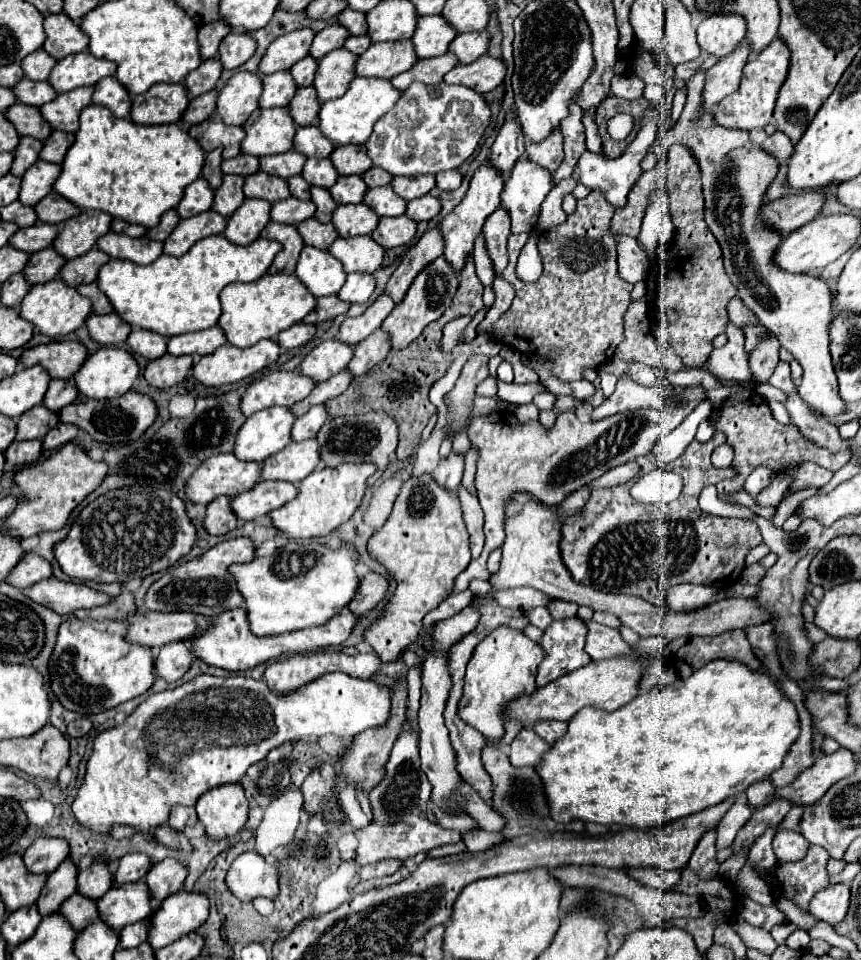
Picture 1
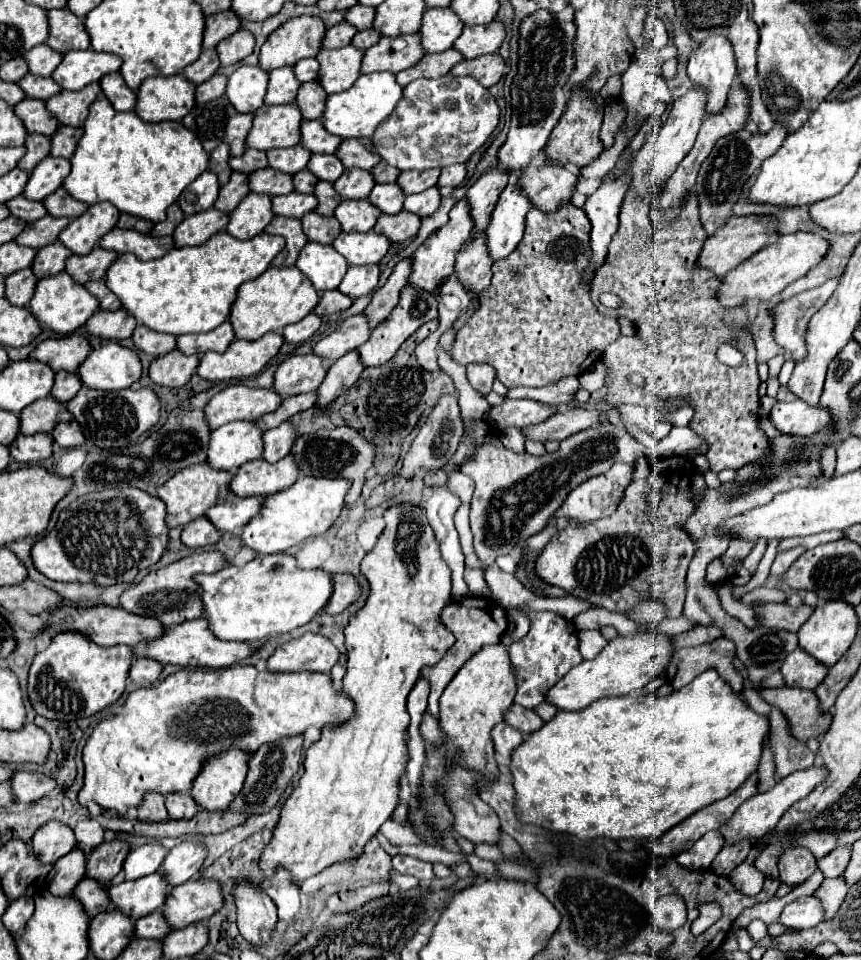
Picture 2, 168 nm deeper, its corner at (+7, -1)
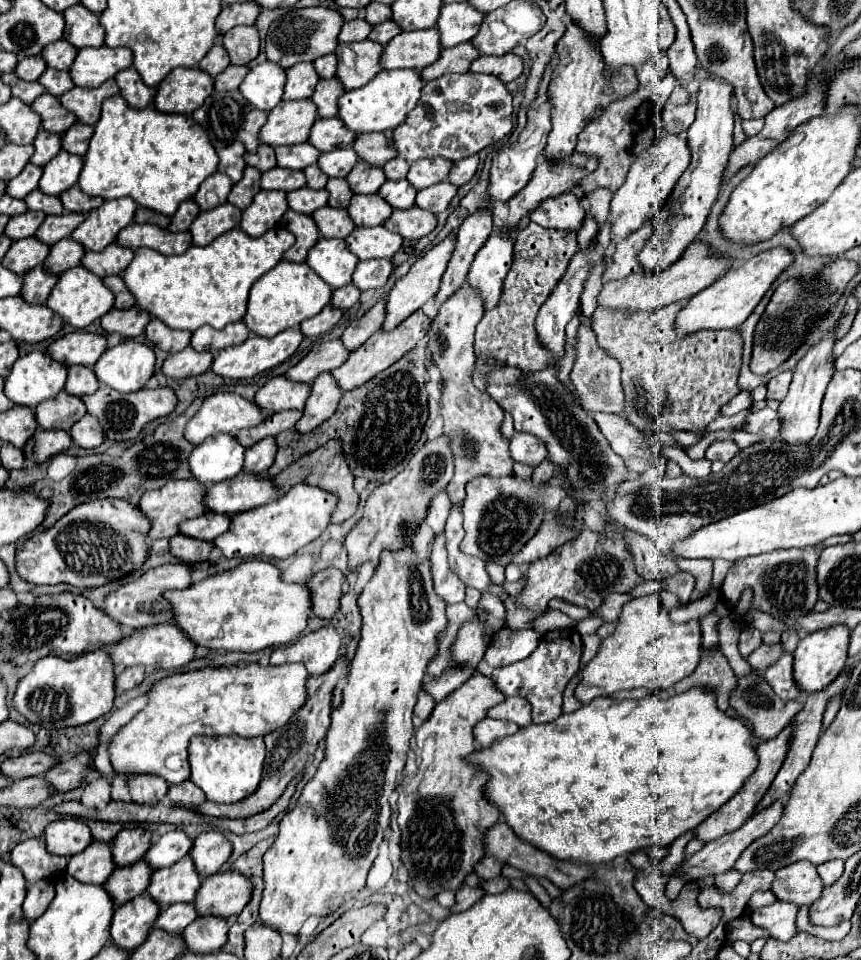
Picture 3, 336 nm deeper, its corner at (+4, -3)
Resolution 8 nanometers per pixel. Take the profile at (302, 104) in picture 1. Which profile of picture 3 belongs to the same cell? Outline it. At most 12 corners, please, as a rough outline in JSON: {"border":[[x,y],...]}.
{"border":[[321,79],[313,101],[321,117],[337,117],[343,83]]}

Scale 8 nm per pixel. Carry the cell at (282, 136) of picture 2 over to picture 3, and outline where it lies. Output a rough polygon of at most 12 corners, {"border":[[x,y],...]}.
{"border":[[311,99],[281,101],[259,133],[271,147],[309,139]]}

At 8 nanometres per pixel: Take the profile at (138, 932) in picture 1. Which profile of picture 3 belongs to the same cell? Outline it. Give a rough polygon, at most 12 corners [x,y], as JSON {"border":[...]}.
{"border":[[173,903],[161,911],[155,927],[169,933],[197,917],[193,903]]}

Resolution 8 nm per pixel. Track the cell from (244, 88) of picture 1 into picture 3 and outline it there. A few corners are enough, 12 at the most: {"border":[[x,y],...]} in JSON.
{"border":[[265,61],[239,91],[257,109],[283,99],[285,69]]}

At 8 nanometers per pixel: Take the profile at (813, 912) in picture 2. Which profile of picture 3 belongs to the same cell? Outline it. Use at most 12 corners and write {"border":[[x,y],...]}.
{"border":[[773,903],[751,911],[749,919],[775,941],[789,941],[799,907]]}

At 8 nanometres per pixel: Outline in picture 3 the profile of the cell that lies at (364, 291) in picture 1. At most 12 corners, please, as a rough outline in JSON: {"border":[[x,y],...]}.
{"border":[[389,259],[359,261],[353,285],[383,287],[393,271]]}

